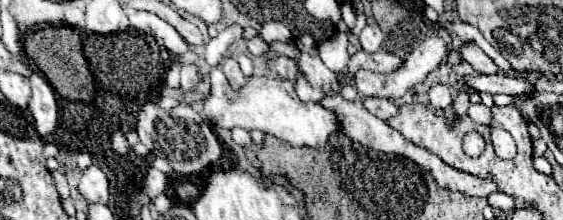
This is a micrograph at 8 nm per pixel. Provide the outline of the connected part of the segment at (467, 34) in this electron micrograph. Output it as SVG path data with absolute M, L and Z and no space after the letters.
M454 20L452 22L452 30L460 36L460 40L462 42L468 42L468 40L474 40L494 62L496 62L496 66L498 68L502 68L502 70L512 70L512 66L502 58L502 54L498 54L498 50L494 50L484 38L482 38L482 34L474 28L474 26L470 26L470 24L466 24L466 22L462 22L462 20Z

